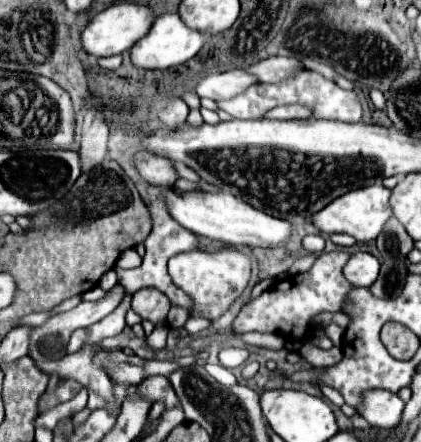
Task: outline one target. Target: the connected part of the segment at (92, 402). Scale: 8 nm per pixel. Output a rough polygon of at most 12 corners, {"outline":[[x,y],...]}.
{"outline":[[91,347],[59,361],[35,361],[45,373],[89,389],[87,409],[117,415],[113,383],[93,365]]}

